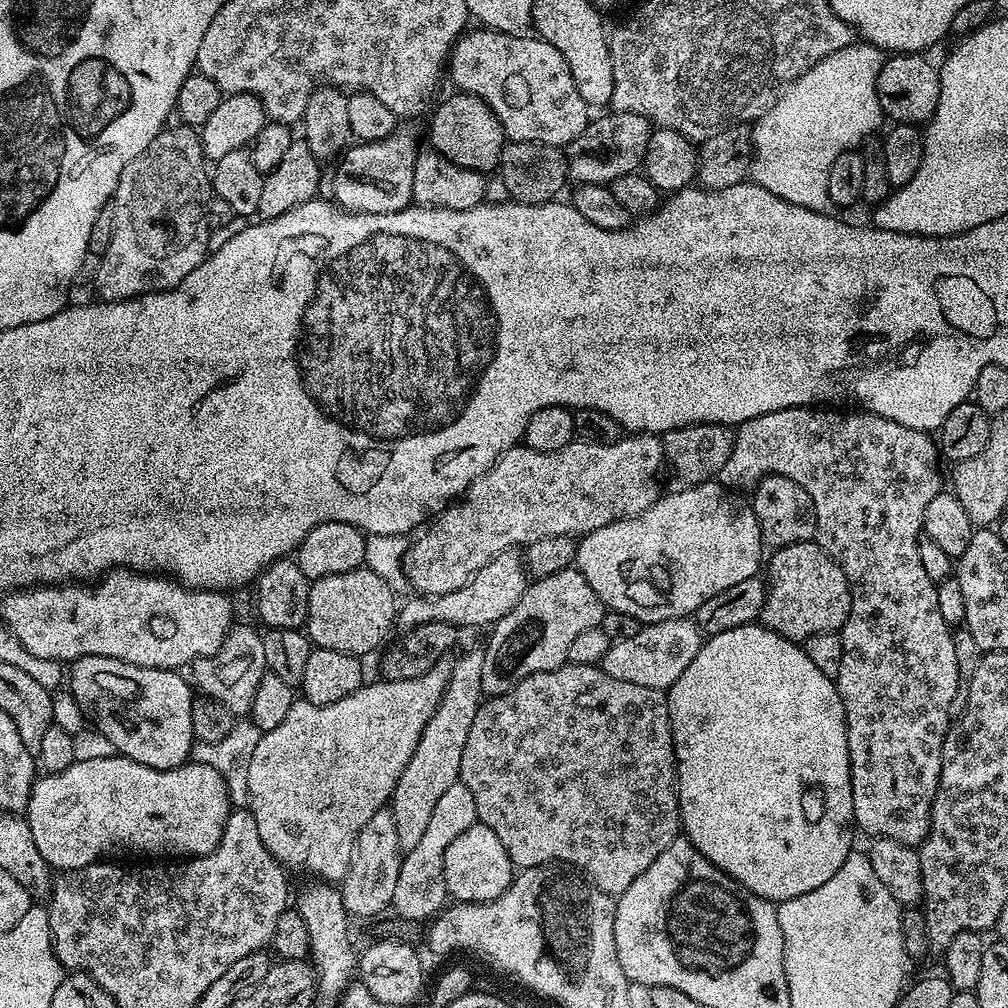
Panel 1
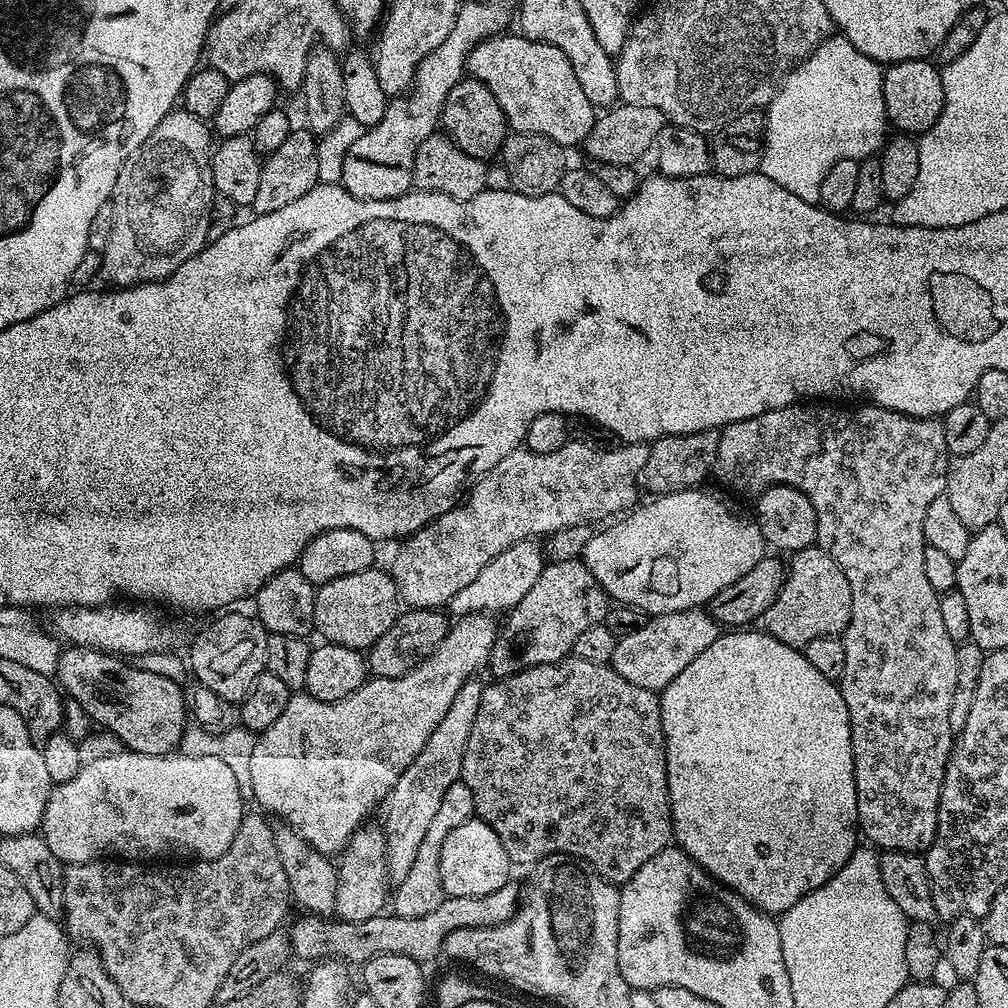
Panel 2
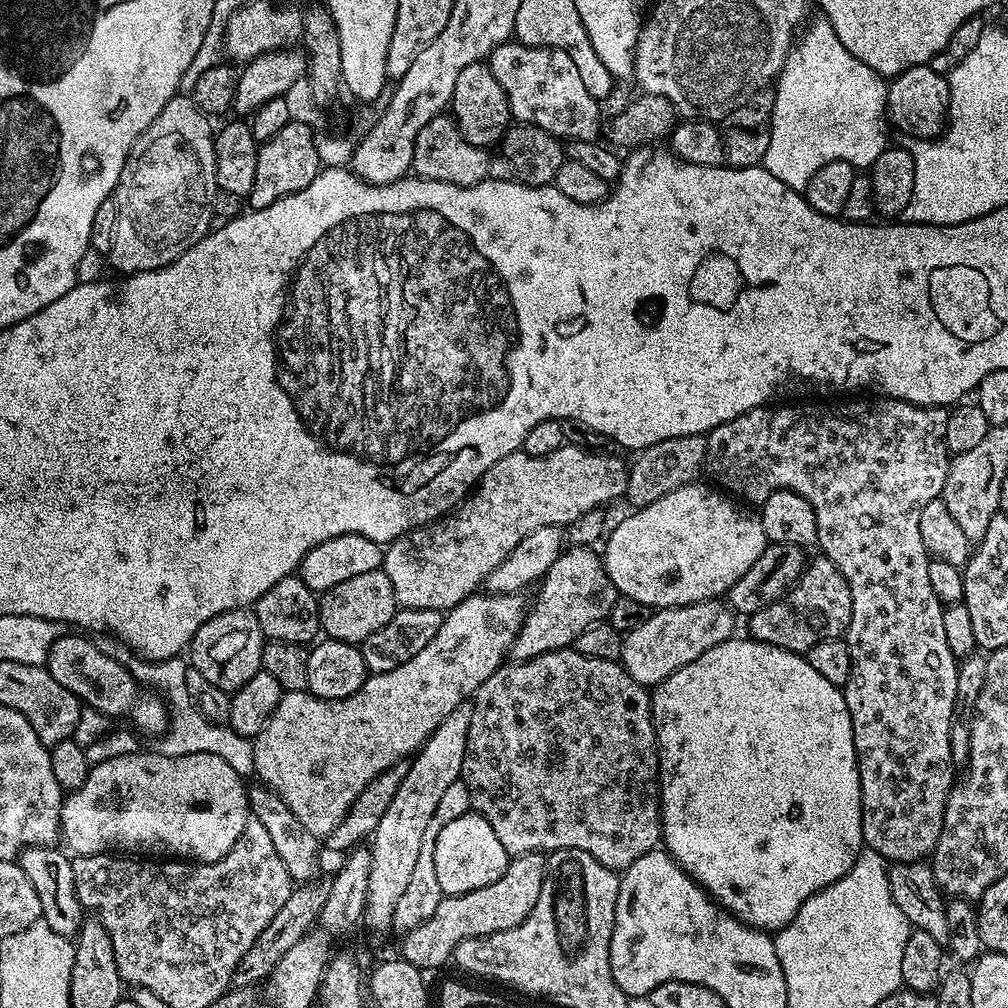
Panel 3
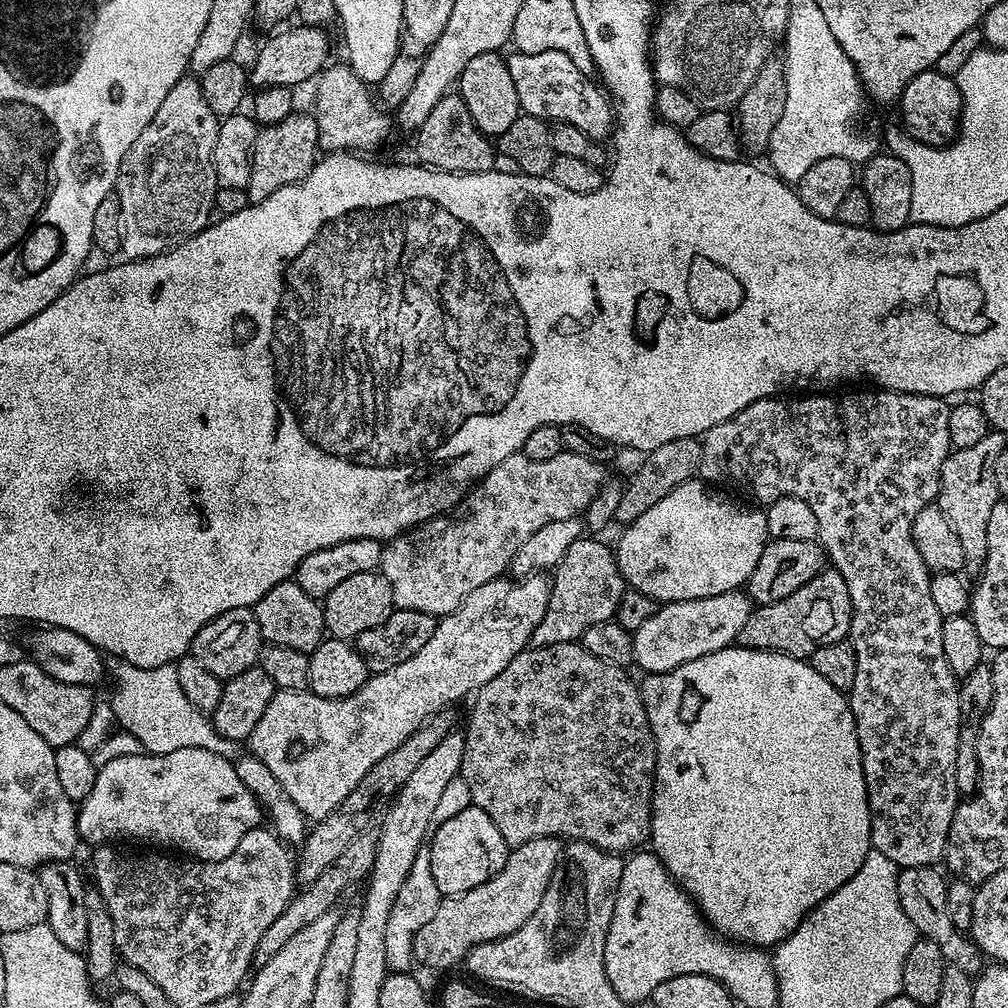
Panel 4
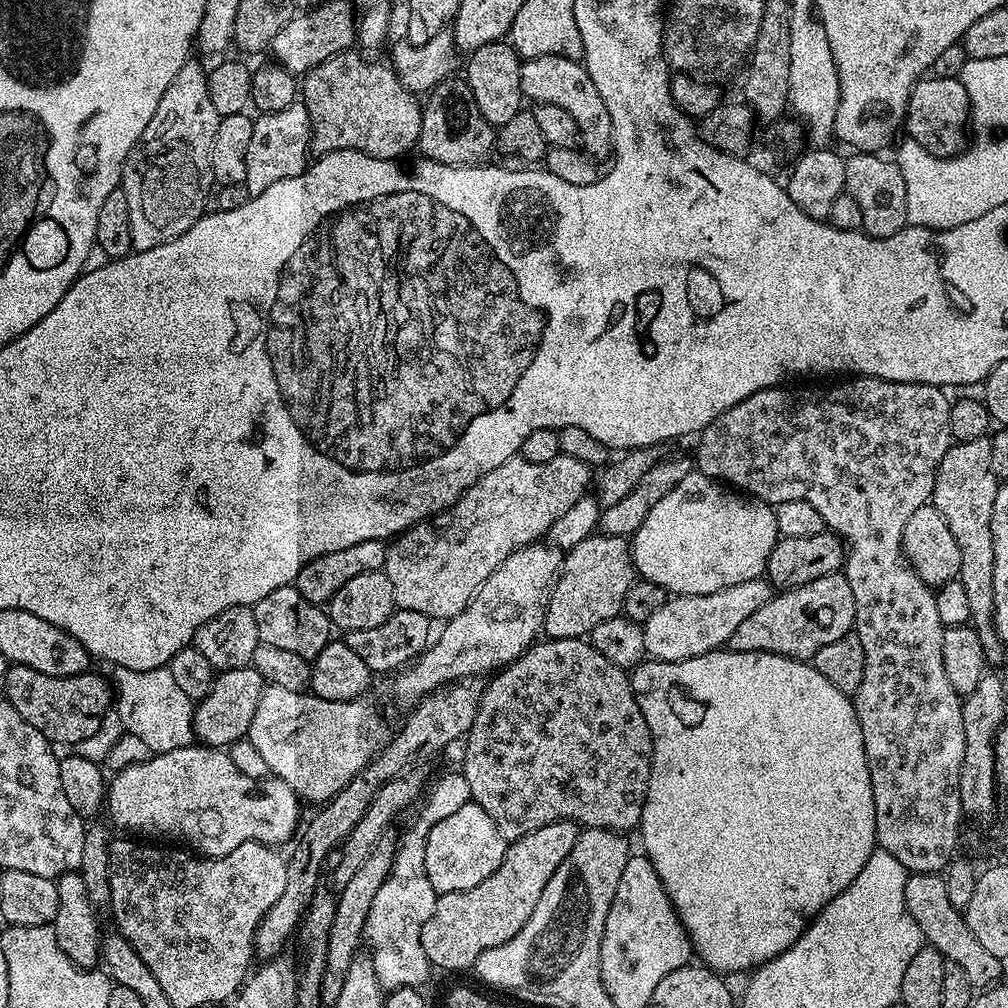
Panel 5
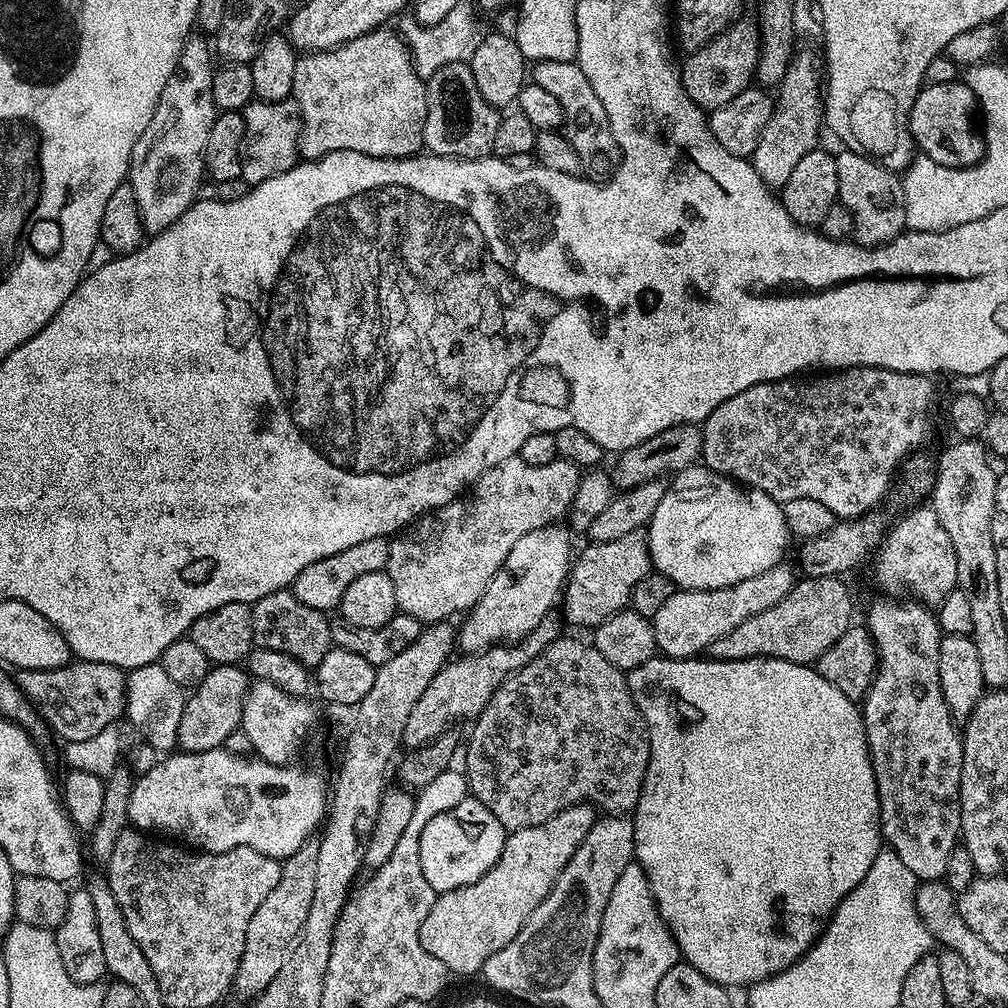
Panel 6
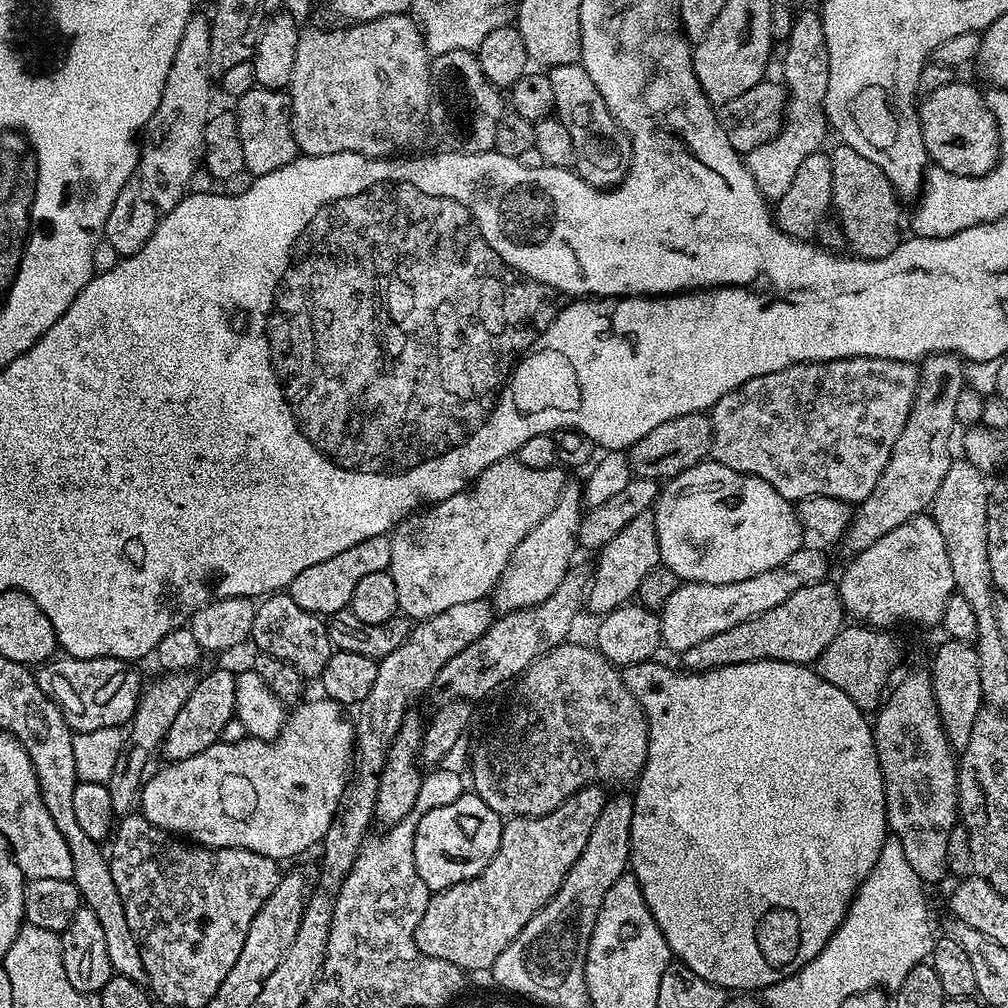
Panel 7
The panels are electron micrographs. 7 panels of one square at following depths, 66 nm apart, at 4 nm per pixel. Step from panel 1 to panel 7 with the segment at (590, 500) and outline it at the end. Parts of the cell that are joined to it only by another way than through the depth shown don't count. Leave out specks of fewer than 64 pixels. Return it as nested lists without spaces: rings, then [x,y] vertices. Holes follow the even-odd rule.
[[[515,458],[499,460],[489,466],[476,481],[464,491],[442,502],[425,507],[408,516],[390,533],[390,566],[387,572],[394,578],[394,590],[398,590],[398,609],[413,622],[434,618],[450,606],[461,602],[485,599],[495,589],[514,546],[554,510],[566,483],[565,469],[557,466],[546,470],[530,470]]]

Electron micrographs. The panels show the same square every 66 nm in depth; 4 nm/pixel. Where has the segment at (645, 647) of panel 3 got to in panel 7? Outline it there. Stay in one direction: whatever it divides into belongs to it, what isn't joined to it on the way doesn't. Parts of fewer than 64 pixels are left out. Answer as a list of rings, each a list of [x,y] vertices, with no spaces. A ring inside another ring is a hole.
[[[802,546],[782,566],[774,566],[774,570],[766,570],[763,574],[754,574],[754,578],[746,578],[746,582],[726,582],[725,584],[689,584],[681,583],[670,598],[666,598],[664,607],[659,609],[660,638],[665,649],[676,654],[690,650],[690,646],[698,646],[705,638],[714,638],[714,634],[722,634],[730,630],[730,626],[738,626],[738,622],[746,622],[758,614],[766,614],[766,610],[774,610],[778,602],[786,602],[794,590],[802,590],[802,586],[821,583],[828,572],[828,560],[816,548]]]

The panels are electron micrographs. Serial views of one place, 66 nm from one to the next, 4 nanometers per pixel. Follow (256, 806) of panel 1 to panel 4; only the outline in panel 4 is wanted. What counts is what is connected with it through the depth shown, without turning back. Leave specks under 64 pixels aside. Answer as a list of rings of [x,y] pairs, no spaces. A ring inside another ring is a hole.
[[[544,574],[519,578],[501,578],[486,582],[486,586],[478,586],[478,590],[474,590],[474,594],[470,594],[461,602],[458,610],[454,610],[448,616],[439,617],[434,634],[430,634],[430,642],[426,642],[426,646],[422,646],[422,650],[418,650],[418,654],[414,654],[414,658],[406,658],[406,662],[398,662],[398,666],[394,666],[394,670],[369,675],[368,681],[357,692],[346,698],[327,700],[321,696],[316,696],[310,690],[299,692],[285,688],[279,689],[274,694],[274,698],[270,698],[270,706],[266,706],[266,711],[262,714],[258,726],[254,726],[254,734],[250,737],[251,755],[257,756],[262,762],[266,762],[270,774],[274,774],[274,778],[278,778],[278,782],[282,782],[282,790],[286,790],[286,794],[294,802],[294,806],[298,806],[298,810],[302,810],[302,814],[309,821],[315,822],[326,818],[340,805],[342,798],[346,798],[346,794],[350,794],[350,790],[354,790],[354,786],[358,786],[358,782],[362,782],[362,778],[366,778],[366,774],[370,774],[372,767],[378,762],[382,762],[382,758],[386,758],[386,754],[390,754],[390,750],[398,750],[398,746],[402,746],[402,742],[406,742],[406,738],[410,738],[410,734],[414,734],[414,730],[421,728],[430,716],[451,709],[451,704],[455,700],[462,699],[463,696],[465,698],[471,697],[476,689],[486,686],[486,682],[490,682],[490,678],[502,674],[502,670],[506,670],[506,666],[510,666],[512,659],[532,644],[534,630],[546,614],[551,589],[549,577]]]

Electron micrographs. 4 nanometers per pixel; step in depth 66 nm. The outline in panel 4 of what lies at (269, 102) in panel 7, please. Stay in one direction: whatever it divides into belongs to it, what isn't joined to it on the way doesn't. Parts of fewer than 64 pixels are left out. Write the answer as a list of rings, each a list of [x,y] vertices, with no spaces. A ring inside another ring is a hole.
[[[293,114],[282,118],[282,122],[263,125],[254,138],[250,182],[246,189],[249,204],[262,202],[270,198],[274,190],[282,190],[282,186],[290,186],[294,182],[304,180],[306,174],[310,174],[310,170],[316,165],[320,151],[315,115]]]

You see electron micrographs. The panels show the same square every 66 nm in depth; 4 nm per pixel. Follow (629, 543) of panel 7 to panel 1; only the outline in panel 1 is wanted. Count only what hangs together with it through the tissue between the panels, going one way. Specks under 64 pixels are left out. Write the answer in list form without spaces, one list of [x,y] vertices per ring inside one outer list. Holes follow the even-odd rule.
[[[575,566],[558,570],[558,574],[550,574],[541,580],[533,579],[522,598],[518,598],[518,606],[514,606],[514,610],[510,610],[506,618],[491,625],[492,637],[488,644],[483,645],[482,690],[485,697],[506,694],[515,684],[522,682],[522,678],[530,678],[530,674],[542,674],[546,670],[554,670],[567,664],[570,645],[574,643],[575,636],[582,634],[582,630],[599,628],[605,611],[604,603],[600,601],[598,594],[594,594],[590,582],[586,582],[584,575]]]

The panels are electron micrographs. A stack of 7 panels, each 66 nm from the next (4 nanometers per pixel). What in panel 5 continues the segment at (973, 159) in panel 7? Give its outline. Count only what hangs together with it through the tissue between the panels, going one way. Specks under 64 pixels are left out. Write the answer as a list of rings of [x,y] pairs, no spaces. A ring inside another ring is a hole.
[[[929,75],[912,87],[908,113],[902,124],[906,129],[907,139],[918,142],[930,154],[935,156],[959,156],[970,140],[970,117],[972,107],[959,78],[938,78]]]

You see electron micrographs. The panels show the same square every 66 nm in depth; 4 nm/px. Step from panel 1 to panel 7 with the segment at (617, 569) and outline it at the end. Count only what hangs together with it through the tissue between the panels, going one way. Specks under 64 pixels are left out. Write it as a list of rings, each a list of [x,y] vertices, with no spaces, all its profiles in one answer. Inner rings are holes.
[[[713,459],[667,481],[660,489],[654,515],[660,564],[689,584],[746,582],[746,578],[754,578],[754,574],[763,574],[766,570],[774,570],[774,566],[782,566],[790,554],[802,547],[800,519],[796,517],[796,509],[789,497],[778,494],[770,482],[730,470],[730,466],[722,466]]]

